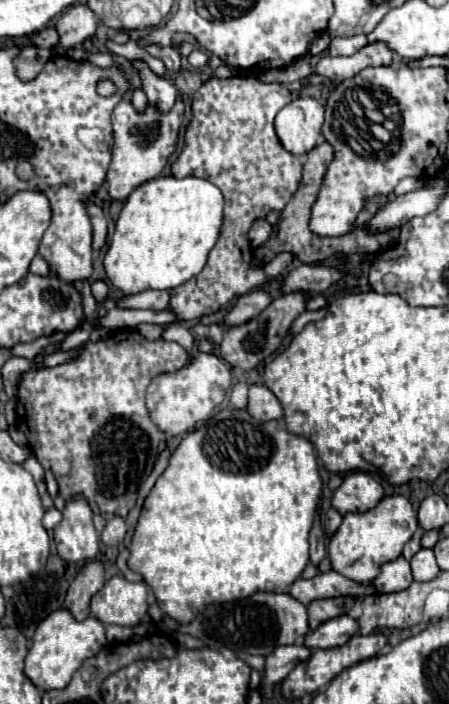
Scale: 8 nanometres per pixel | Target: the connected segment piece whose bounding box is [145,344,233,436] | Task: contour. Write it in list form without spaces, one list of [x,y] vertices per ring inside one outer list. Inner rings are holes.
[[[197,344],[189,356],[189,364],[185,364],[177,372],[157,374],[145,392],[145,402],[149,410],[149,418],[153,424],[167,436],[181,436],[189,428],[193,428],[201,420],[209,420],[213,416],[215,406],[219,406],[225,398],[225,392],[231,386],[231,368],[217,358],[215,354],[201,352]]]

